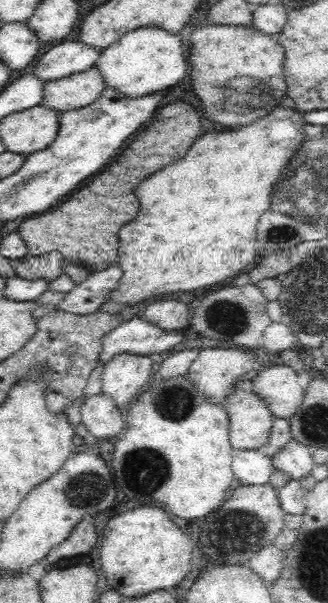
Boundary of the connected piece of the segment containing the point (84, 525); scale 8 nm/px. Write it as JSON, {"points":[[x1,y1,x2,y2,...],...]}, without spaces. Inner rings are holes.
{"points":[[84,520,80,522,79,526,69,535,69,538,53,546,46,555,46,562,48,564,56,564,58,560,62,558,72,558,72,556,78,556,78,554,86,554,92,550,92,546,97,544,98,536,94,532,94,526,92,526,94,520]]}

